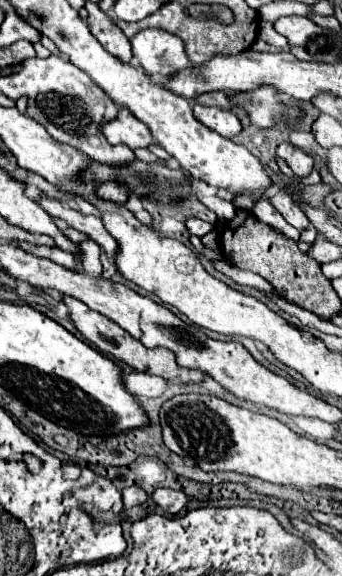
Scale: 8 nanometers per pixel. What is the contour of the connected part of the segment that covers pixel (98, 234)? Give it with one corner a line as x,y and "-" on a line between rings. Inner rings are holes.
44,199
42,201
42,207
44,211
48,211
52,217
58,217
58,219
64,219
70,227
86,233
90,239
94,239
100,247
102,247
102,253
104,257
108,257
110,261
114,261
116,253
118,253
118,243
114,241
114,237
106,231
102,219
98,219
98,215
84,215
80,211
74,211
66,205
58,205
58,201
54,199

